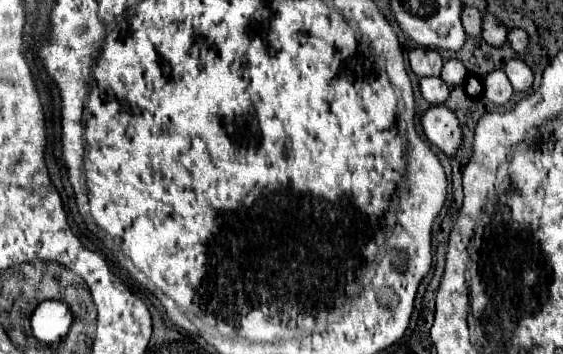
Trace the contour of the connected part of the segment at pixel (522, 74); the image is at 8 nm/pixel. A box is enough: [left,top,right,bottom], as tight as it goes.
[505,58,533,92]

